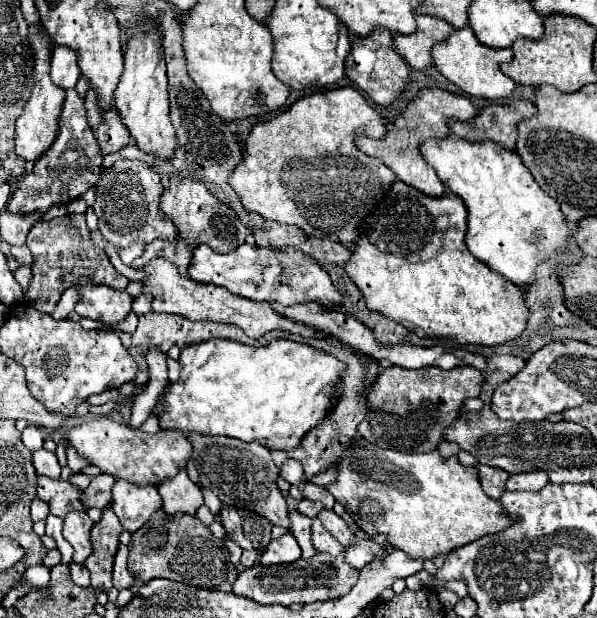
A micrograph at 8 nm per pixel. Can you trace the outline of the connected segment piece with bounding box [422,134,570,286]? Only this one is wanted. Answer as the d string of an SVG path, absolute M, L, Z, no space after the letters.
M454 134L440 140L426 140L422 144L422 154L446 184L446 188L464 200L468 208L468 250L494 272L502 274L516 286L530 286L536 280L538 264L554 258L558 250L566 250L570 226L560 212L560 204L554 202L542 188L538 188L536 180L530 176L530 172L526 172L526 166L518 154L506 152L500 144L490 144L488 140L482 144L470 144L468 140L458 140Z

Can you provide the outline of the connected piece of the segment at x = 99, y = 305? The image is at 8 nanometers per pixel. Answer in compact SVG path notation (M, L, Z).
M80 276L74 282L80 300L76 312L82 318L92 318L108 326L122 322L132 310L132 296L126 290L114 290L110 286L98 286L92 280Z

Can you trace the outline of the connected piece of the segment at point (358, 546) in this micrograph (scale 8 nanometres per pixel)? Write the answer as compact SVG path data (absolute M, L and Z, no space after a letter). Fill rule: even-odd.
M356 538L352 546L344 546L344 560L346 564L350 564L352 568L360 570L362 566L366 566L366 562L374 560L376 556L382 556L382 552L386 552L380 544L376 544L374 540L364 540L364 538Z

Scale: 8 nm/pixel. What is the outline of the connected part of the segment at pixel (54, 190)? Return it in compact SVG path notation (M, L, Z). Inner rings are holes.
M68 88L60 122L58 122L56 140L36 160L32 172L20 178L18 188L14 190L8 202L8 210L14 214L28 214L34 210L44 212L52 204L68 204L68 200L78 198L90 186L94 186L94 180L98 180L98 174L100 174L100 166L102 166L102 154L100 154L98 140L94 136L94 130L90 128L86 120L84 98L78 94L76 88Z

